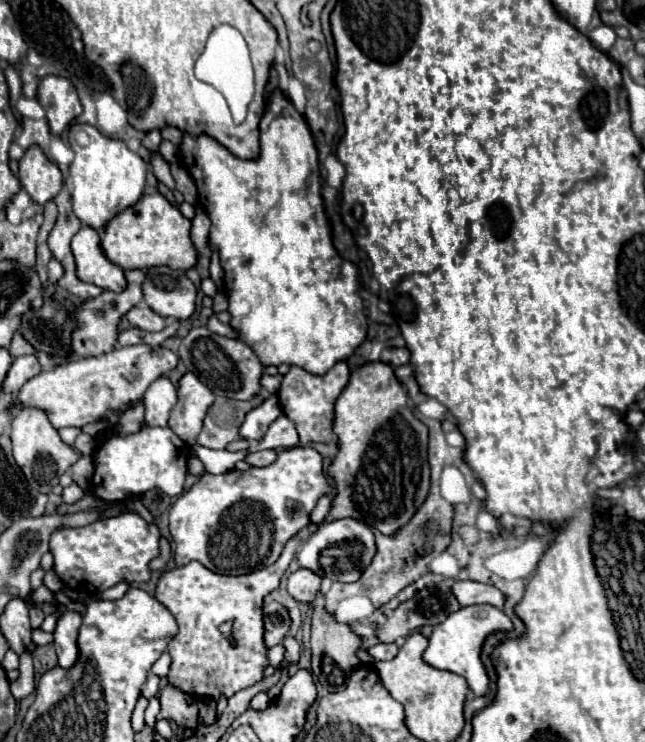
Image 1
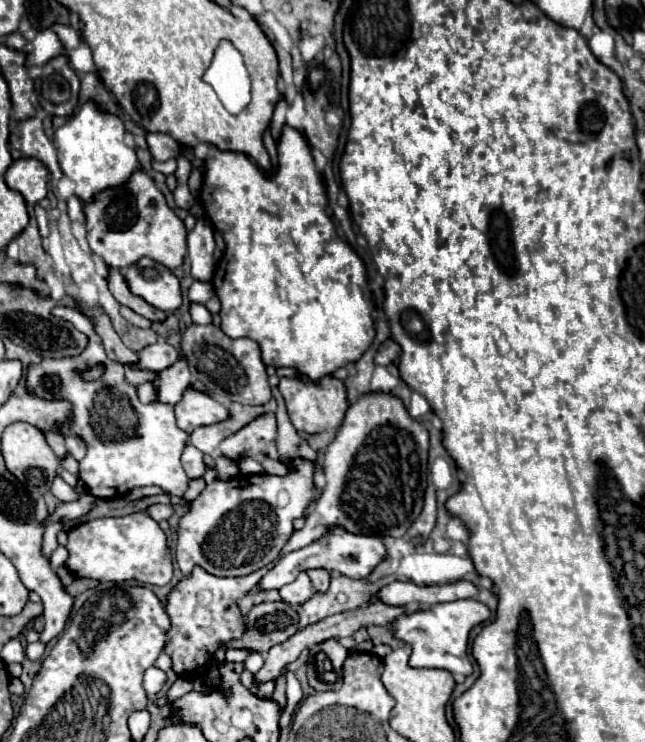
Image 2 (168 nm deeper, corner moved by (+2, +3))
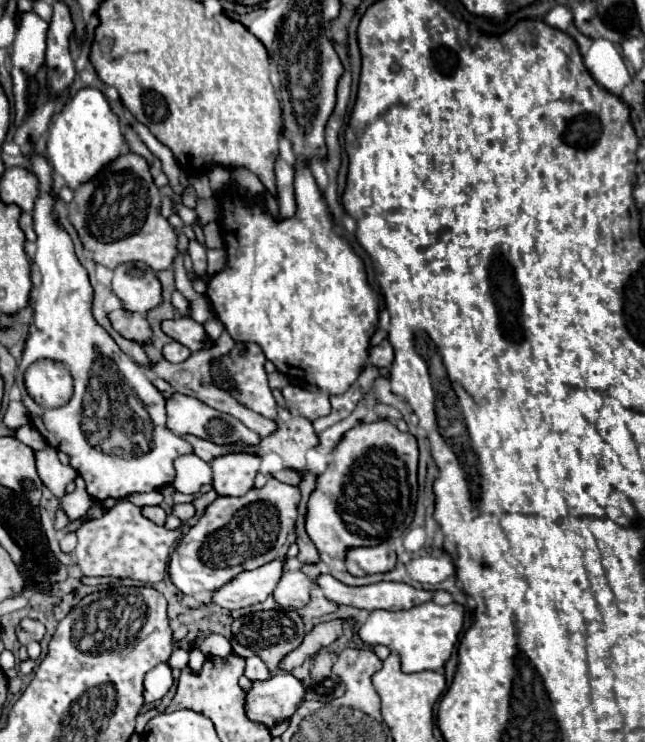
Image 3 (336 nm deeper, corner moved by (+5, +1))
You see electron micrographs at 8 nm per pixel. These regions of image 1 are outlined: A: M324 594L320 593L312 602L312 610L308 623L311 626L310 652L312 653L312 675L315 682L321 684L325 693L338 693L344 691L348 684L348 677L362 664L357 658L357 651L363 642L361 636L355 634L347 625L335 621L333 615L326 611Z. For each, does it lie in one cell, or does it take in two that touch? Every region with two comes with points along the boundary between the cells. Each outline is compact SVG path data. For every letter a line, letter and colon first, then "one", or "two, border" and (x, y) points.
A: one

